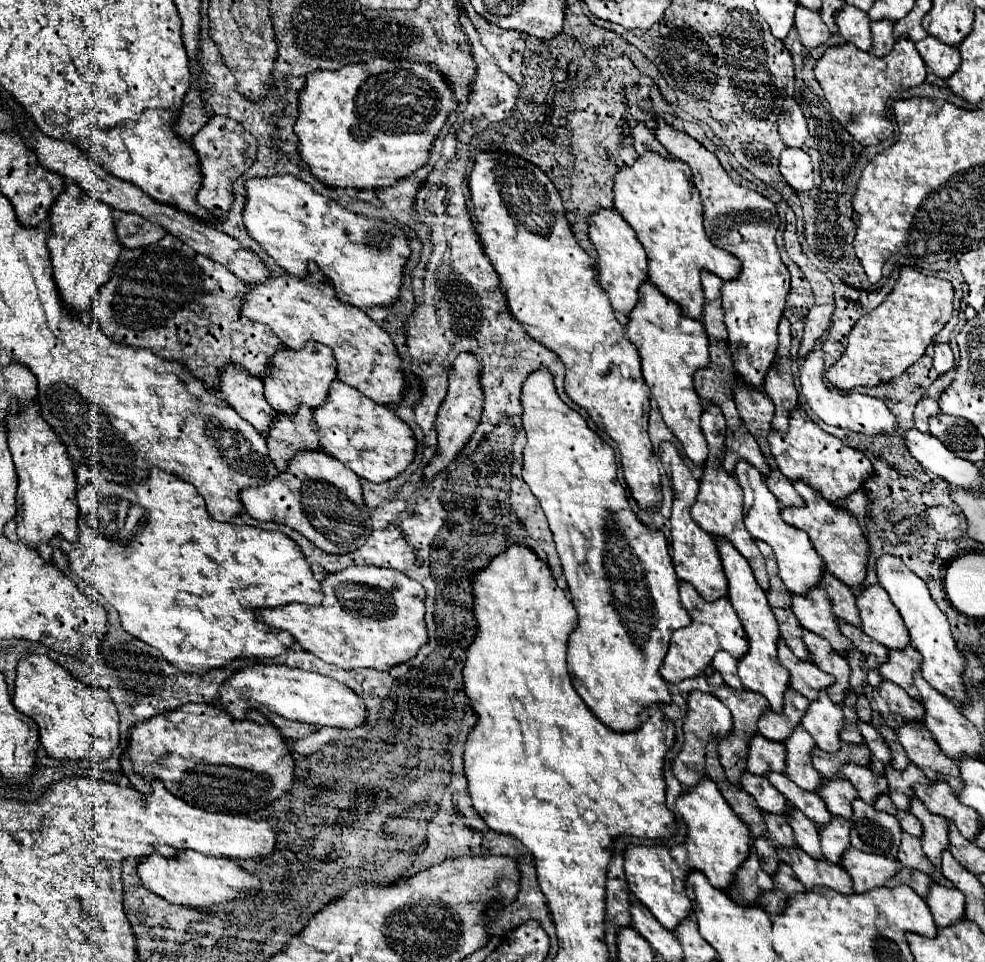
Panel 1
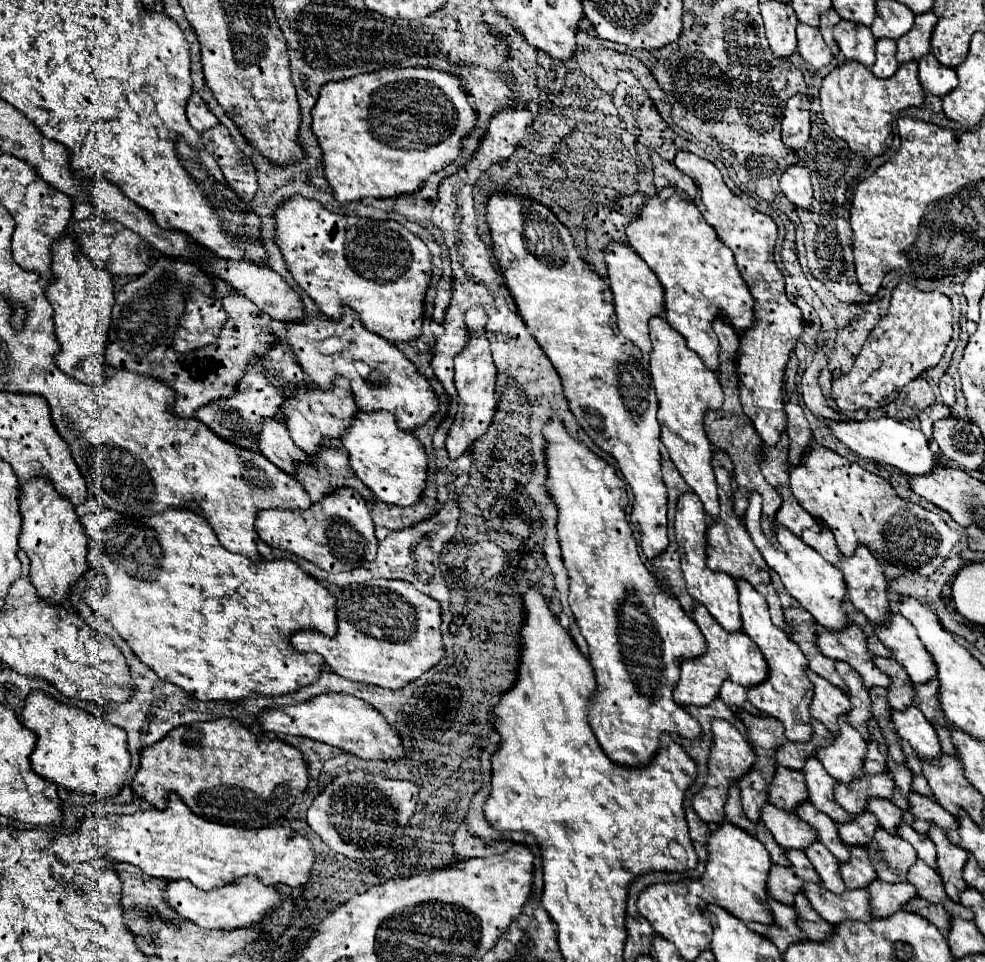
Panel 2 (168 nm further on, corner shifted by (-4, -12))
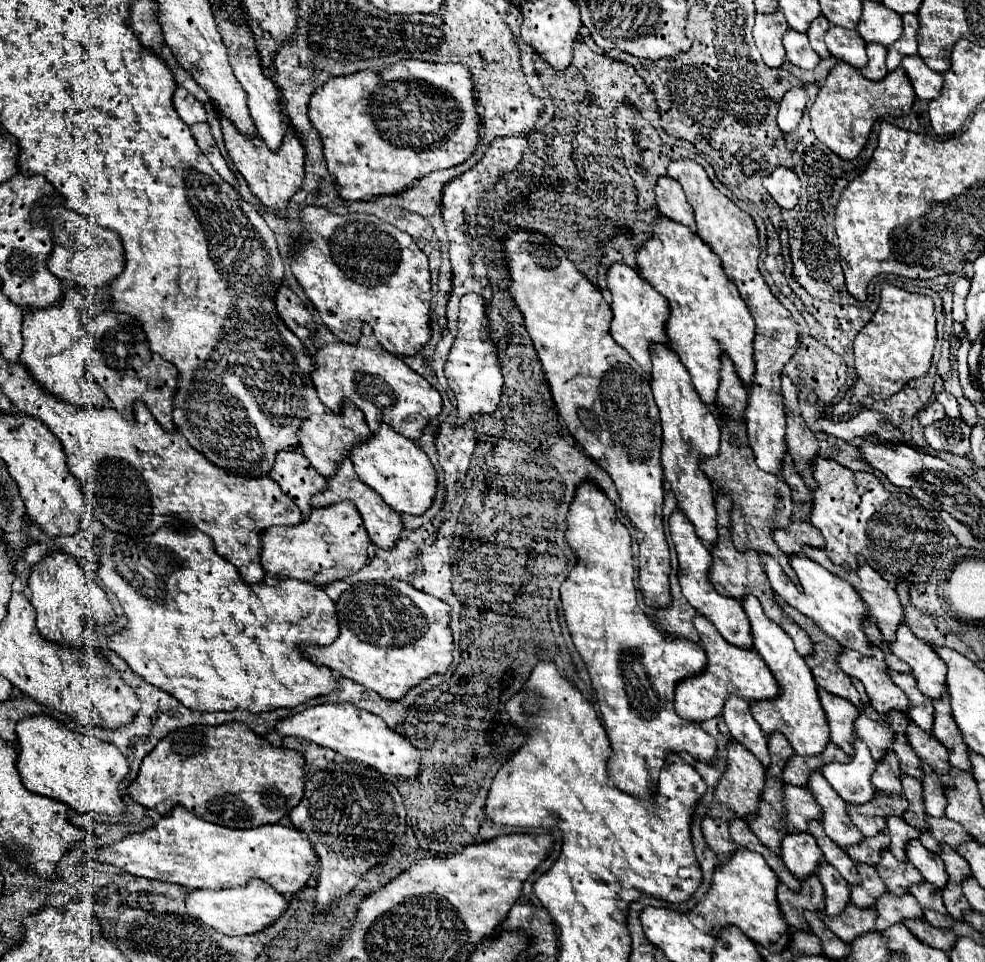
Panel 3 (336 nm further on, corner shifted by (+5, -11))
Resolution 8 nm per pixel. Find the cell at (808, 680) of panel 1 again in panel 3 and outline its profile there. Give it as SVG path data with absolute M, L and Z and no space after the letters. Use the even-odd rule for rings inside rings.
M817 688L817 692L819 692L819 702L823 706L823 712L829 724L831 740L847 754L853 754L853 740L855 740L853 720L857 718L859 710L847 700L837 698L831 692L825 692L823 688Z

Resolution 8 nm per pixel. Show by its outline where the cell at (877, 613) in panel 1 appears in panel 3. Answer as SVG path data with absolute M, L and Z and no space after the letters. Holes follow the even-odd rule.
M907 624L897 628L897 638L889 642L891 652L911 666L911 674L917 680L917 688L925 696L941 696L945 690L945 662L931 652L931 646L919 640Z

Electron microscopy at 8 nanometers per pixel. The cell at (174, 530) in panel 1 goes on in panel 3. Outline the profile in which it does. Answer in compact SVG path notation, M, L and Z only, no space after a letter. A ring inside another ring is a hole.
M179 524L161 526L159 530L145 536L143 540L131 538L127 534L121 534L121 532L113 532L109 528L103 528L97 538L95 536L89 538L87 530L79 530L73 536L57 536L57 540L53 540L53 544L57 544L59 548L65 548L65 552L69 552L77 558L91 558L91 560L99 562L99 578L103 580L105 588L109 588L117 596L117 600L123 606L125 616L127 616L127 626L121 632L115 632L113 636L109 636L107 646L113 652L117 652L131 666L131 670L135 674L139 674L149 684L155 684L157 688L169 692L171 696L175 696L187 708L203 710L203 712L219 712L219 710L225 710L225 712L229 712L229 710L263 712L263 710L275 710L275 708L295 708L301 702L307 702L315 696L323 696L323 694L337 690L337 680L331 676L331 670L327 666L315 666L301 656L301 646L331 644L335 640L335 636L339 634L335 604L319 586L313 586L309 582L301 582L301 580L293 580L293 578L283 578L283 580L277 578L277 580L263 580L259 584L247 584L241 578L239 570L215 552L213 540L193 526L179 526Z

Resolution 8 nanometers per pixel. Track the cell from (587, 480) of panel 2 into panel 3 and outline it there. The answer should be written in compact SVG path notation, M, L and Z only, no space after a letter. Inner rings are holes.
M593 480L581 482L575 490L575 498L569 504L567 512L565 540L577 554L577 564L569 572L567 580L561 584L561 602L573 644L591 676L599 712L605 722L605 732L611 742L611 758L607 760L607 770L617 788L631 792L639 800L651 802L667 752L689 752L695 760L703 762L711 762L715 756L715 740L705 730L701 730L699 724L683 720L671 704L675 684L687 676L701 672L707 664L707 658L699 644L687 638L663 634L663 630L657 628L651 618L645 616L637 606L629 530L617 520L615 504L601 488L597 488Z

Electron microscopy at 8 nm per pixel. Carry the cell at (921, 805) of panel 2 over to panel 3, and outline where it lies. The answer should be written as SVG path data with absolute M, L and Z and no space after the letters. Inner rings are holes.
M931 818L929 820L929 830L921 830L919 840L931 850L937 852L937 844L949 844L953 848L953 844L961 844L961 840L969 840L969 834L957 824L943 818Z

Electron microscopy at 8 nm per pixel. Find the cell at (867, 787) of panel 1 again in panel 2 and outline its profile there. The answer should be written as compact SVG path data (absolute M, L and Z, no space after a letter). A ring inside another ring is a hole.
M870 799L868 809L880 819L882 827L884 827L888 833L894 833L894 835L896 835L898 827L900 827L902 821L904 821L904 815L902 815L902 811L900 811L892 801L888 801L888 799Z

